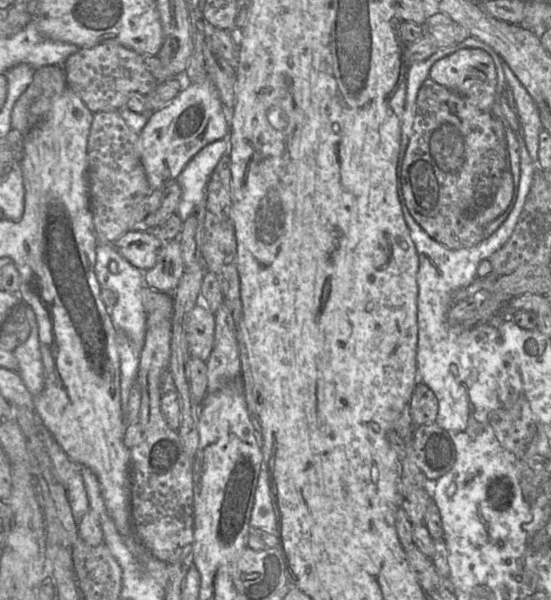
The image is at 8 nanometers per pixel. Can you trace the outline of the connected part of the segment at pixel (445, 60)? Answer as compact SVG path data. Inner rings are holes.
M465 48L445 56L432 65L429 78L461 95L478 109L492 113L497 73L493 59L487 51Z

